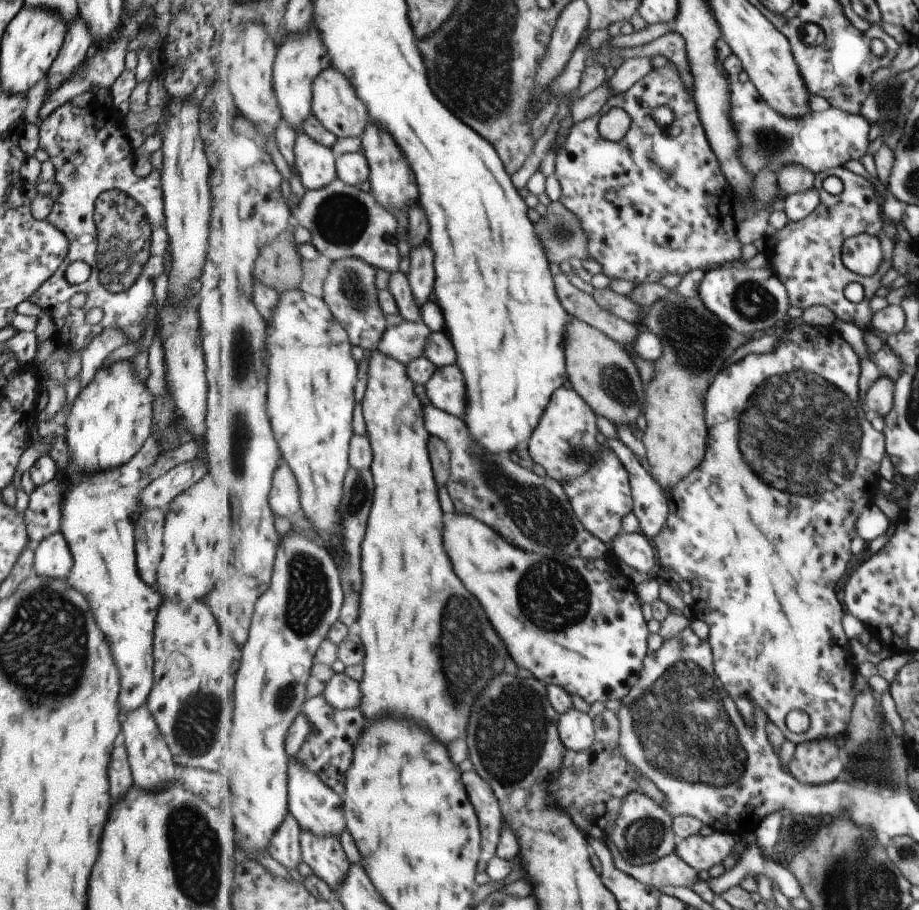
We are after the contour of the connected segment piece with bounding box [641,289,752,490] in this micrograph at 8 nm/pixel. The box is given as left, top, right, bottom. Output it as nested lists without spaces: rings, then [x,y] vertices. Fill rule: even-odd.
[[[677,289],[669,291],[651,305],[647,326],[654,332],[664,345],[664,355],[656,362],[656,371],[647,386],[647,406],[645,408],[648,422],[647,430],[641,438],[649,460],[649,472],[662,484],[664,490],[673,488],[681,478],[697,472],[697,466],[704,461],[708,446],[708,422],[706,420],[706,395],[714,378],[722,371],[737,348],[747,344],[751,335],[736,331],[723,319],[720,319],[699,296],[684,297]]]

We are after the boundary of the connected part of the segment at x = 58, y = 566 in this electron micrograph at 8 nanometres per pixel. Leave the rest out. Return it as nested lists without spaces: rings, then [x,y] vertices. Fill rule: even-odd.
[[[60,531],[42,538],[33,549],[33,572],[52,579],[68,576],[73,559]]]

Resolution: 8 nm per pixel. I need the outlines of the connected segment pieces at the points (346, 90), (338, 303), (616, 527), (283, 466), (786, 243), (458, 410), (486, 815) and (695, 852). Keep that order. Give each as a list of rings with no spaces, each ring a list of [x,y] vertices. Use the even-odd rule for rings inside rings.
[[[331,66],[316,78],[313,85],[312,114],[338,138],[361,136],[368,128],[367,124],[369,124],[369,112],[367,112],[365,102],[359,100],[349,78],[341,70],[333,70]]]
[[[347,257],[339,259],[338,261],[326,262],[327,264],[327,276],[324,280],[324,295],[323,299],[327,303],[329,310],[332,310],[333,316],[345,327],[345,330],[350,336],[350,341],[355,346],[361,346],[363,350],[370,351],[370,359],[368,360],[368,379],[367,389],[362,402],[363,416],[367,420],[366,428],[367,435],[371,442],[373,442],[373,452],[375,452],[375,462],[373,464],[373,476],[375,476],[375,502],[373,502],[373,510],[371,510],[371,518],[369,518],[369,528],[367,528],[367,536],[365,536],[365,542],[363,542],[363,576],[365,576],[365,584],[363,584],[363,596],[361,596],[361,618],[358,617],[358,624],[361,624],[360,628],[363,628],[360,637],[365,642],[365,648],[367,648],[367,662],[365,662],[365,678],[361,682],[361,690],[363,690],[363,712],[369,720],[375,720],[383,714],[389,714],[389,712],[399,712],[403,716],[409,716],[411,720],[427,726],[429,730],[433,730],[433,734],[437,734],[437,738],[441,738],[441,742],[449,744],[453,742],[455,738],[459,738],[467,724],[469,724],[469,716],[471,716],[471,710],[473,710],[473,702],[475,702],[475,696],[483,692],[483,688],[487,688],[489,680],[495,678],[499,672],[503,672],[503,664],[505,664],[505,658],[510,656],[510,652],[505,648],[505,643],[500,636],[497,636],[497,632],[493,630],[490,618],[487,618],[481,602],[475,598],[474,594],[471,594],[465,584],[459,580],[459,576],[455,574],[453,570],[453,564],[447,556],[447,550],[443,546],[443,508],[441,508],[441,500],[439,500],[439,488],[437,488],[437,482],[435,482],[435,472],[433,472],[433,466],[431,466],[431,458],[429,458],[429,430],[425,426],[425,413],[424,405],[421,402],[421,398],[417,396],[415,392],[415,381],[409,376],[408,366],[402,363],[400,360],[393,358],[392,356],[383,354],[380,351],[380,341],[385,331],[389,328],[387,326],[387,318],[385,318],[386,312],[382,309],[380,303],[380,290],[377,288],[377,267],[368,263],[366,260],[357,257]],[[409,410],[409,414],[413,416],[415,414],[415,420],[411,424],[403,422],[401,420],[401,414]]]
[[[605,448],[600,460],[587,474],[567,481],[564,487],[572,500],[573,510],[585,528],[604,543],[611,544],[623,530],[624,516],[633,510],[634,504],[630,476],[621,459],[611,448]]]
[[[282,460],[274,474],[271,504],[276,516],[295,519],[301,515],[300,486],[291,467]]]
[[[843,167],[829,169],[827,174],[816,174],[816,184],[820,186],[827,176],[836,176],[843,182],[843,190],[838,195],[829,194],[819,187],[821,204],[807,218],[791,221],[774,235],[777,240],[774,250],[769,254],[770,264],[781,282],[787,287],[792,306],[805,309],[815,305],[825,305],[836,316],[852,323],[862,331],[869,331],[874,319],[869,306],[871,298],[883,292],[881,276],[864,277],[855,274],[845,266],[842,250],[848,238],[870,234],[883,240],[883,250],[893,250],[893,242],[885,238],[883,226],[886,220],[882,213],[882,196],[875,186],[865,178]],[[858,282],[863,286],[864,298],[860,303],[853,303],[845,296],[845,286]]]
[[[459,366],[438,367],[433,378],[425,385],[429,400],[457,418],[467,414],[467,384]]]
[[[474,768],[463,773],[463,780],[470,799],[476,806],[484,839],[478,872],[487,874],[489,861],[495,857],[497,844],[501,838],[504,814],[493,787]]]
[[[714,831],[707,836],[697,833],[680,840],[676,852],[697,872],[707,871],[715,864],[721,864],[733,853],[733,848],[739,840],[740,837],[737,835],[721,831]]]

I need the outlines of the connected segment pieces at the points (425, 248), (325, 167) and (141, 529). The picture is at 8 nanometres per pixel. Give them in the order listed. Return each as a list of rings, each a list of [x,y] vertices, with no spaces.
[[[429,244],[412,247],[409,252],[410,270],[408,275],[413,294],[420,307],[429,301],[429,296],[435,286],[435,252]]]
[[[305,131],[298,133],[295,154],[298,176],[305,189],[320,189],[338,178],[334,150],[311,138]]]
[[[147,509],[139,518],[134,518],[137,574],[153,590],[157,590],[157,567],[162,555],[164,517],[164,510]]]

